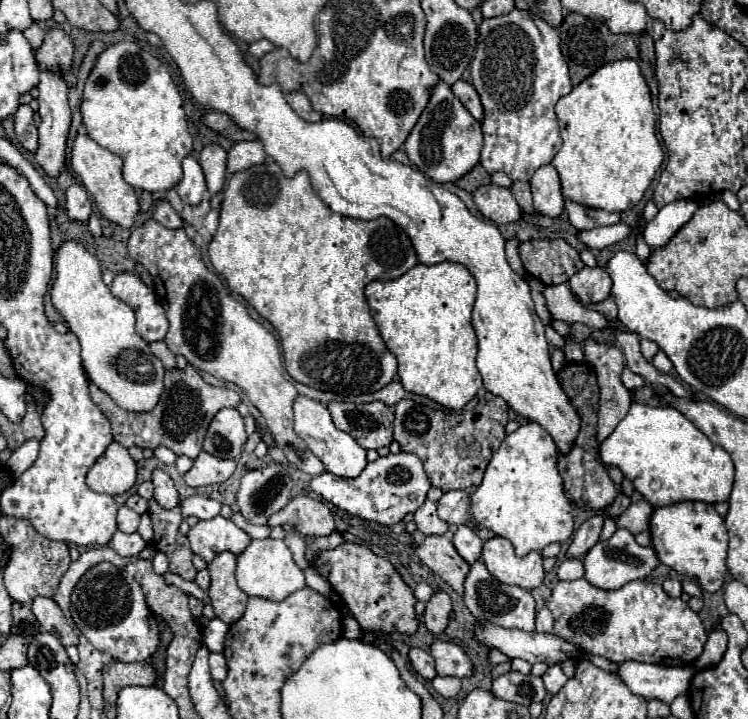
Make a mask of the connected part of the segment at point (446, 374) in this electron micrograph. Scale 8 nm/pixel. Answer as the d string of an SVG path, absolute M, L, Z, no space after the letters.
M418 263L392 281L366 285L370 313L380 329L388 351L398 361L398 377L408 393L424 395L444 407L462 409L482 387L474 365L476 333L470 323L476 299L476 281L460 263Z

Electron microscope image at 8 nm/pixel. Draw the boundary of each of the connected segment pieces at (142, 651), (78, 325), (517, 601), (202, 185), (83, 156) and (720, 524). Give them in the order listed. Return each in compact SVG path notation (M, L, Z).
M98 563L92 569L88 569L82 579L76 583L72 591L72 607L70 607L72 619L76 627L82 631L82 635L98 649L104 653L110 653L112 659L132 663L132 661L146 661L158 647L158 625L148 609L140 585L134 581L132 575L128 575L124 569L114 567L112 563Z
M64 241L56 251L56 279L50 299L54 309L64 317L68 329L78 337L82 347L82 365L104 393L126 411L152 411L162 393L164 365L152 355L150 345L134 331L134 311L118 301L104 285L98 259L78 241Z
M476 561L470 565L470 573L466 575L466 585L464 585L464 603L470 609L470 613L482 621L482 623L494 623L498 627L506 629L522 629L522 631L534 631L534 599L530 591L516 587L516 585L504 585L498 579L494 579L484 561Z
M188 155L182 161L182 169L184 169L184 175L176 185L176 191L182 197L182 201L186 201L188 205L198 205L206 193L206 181L200 169L200 163L192 155Z
M76 135L74 147L72 147L72 157L70 157L70 167L80 177L82 185L94 199L96 207L108 221L118 223L120 227L132 227L134 217L138 215L138 197L136 197L134 187L130 187L122 179L122 159L118 155L100 147L88 135Z
M682 501L666 507L656 507L650 519L650 537L658 559L672 567L676 573L696 577L699 586L710 593L724 585L728 571L728 531L724 527L724 519L714 511L712 505L700 501Z

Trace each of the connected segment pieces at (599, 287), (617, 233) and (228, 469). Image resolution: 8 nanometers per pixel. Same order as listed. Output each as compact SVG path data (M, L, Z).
M584 267L570 277L570 289L582 303L600 303L610 297L612 279L602 267Z
M616 223L610 227L598 227L590 231L578 231L578 239L590 247L590 249L604 249L608 245L614 245L630 235L630 227L624 223Z
M202 451L196 459L190 471L184 473L184 481L190 487L204 487L226 481L236 469L236 461L232 459L218 459L206 451Z

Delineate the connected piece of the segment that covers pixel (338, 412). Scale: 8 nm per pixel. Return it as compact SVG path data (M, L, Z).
M380 401L372 403L328 403L334 425L352 435L364 449L380 449L392 443L394 413Z

